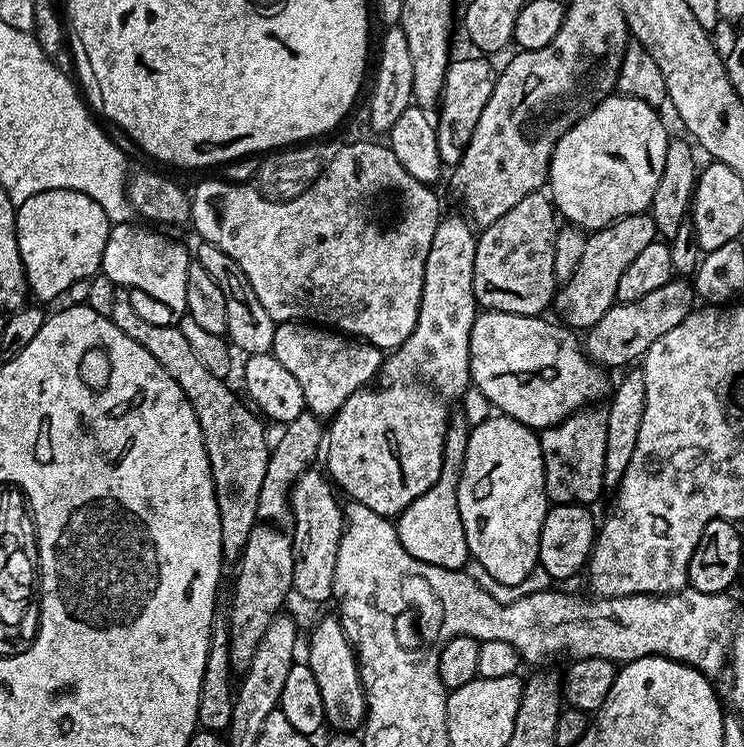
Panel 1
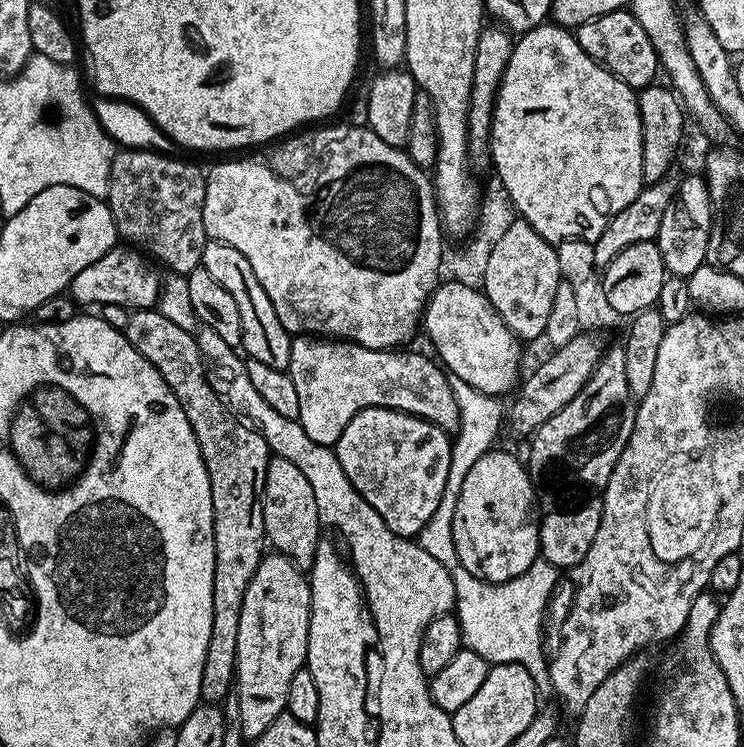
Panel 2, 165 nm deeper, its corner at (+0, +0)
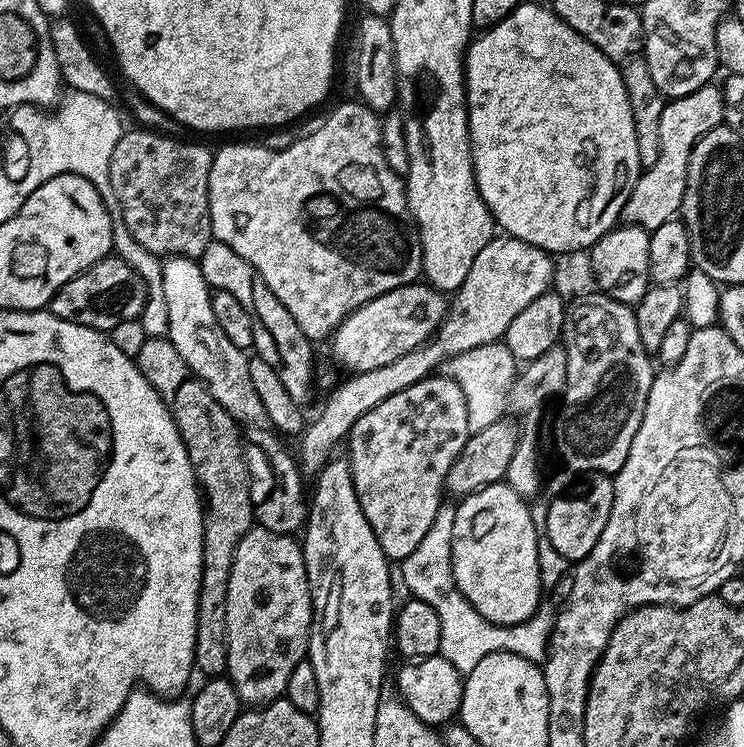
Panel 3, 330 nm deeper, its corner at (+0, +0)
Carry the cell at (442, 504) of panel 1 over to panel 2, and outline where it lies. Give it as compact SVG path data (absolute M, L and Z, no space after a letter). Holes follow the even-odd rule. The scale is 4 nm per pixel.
M297 335L290 346L286 371L294 382L294 390L298 390L299 422L306 435L332 448L354 414L363 408L391 407L411 416L421 416L446 433L459 431L458 398L454 398L449 373L431 355L404 351L408 350L363 348L350 340Z

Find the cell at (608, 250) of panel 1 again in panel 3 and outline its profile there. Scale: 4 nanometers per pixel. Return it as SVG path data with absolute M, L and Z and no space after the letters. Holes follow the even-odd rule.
M704 84L693 87L690 94L669 99L662 110L662 119L658 121L658 159L654 166L641 171L638 182L634 182L634 190L630 190L630 198L626 198L626 206L622 206L620 220L630 226L645 228L649 234L658 230L665 222L677 219L680 216L682 198L686 194L686 170L690 166L690 154L700 138L706 135L711 128L724 123L724 93L719 87Z

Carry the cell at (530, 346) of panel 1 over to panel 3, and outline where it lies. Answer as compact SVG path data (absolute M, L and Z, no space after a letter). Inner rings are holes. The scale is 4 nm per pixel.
M427 282L398 286L366 302L337 326L330 337L332 356L348 374L390 366L394 358L402 358L410 354L410 350L431 340L447 316L449 307L445 293L439 292Z

